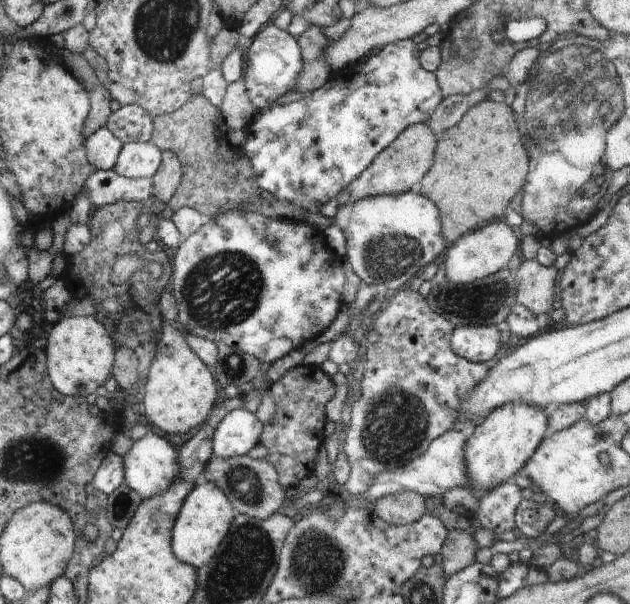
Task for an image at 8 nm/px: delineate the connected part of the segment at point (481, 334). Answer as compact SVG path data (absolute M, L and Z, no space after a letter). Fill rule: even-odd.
M468 325L455 327L451 336L452 352L476 363L489 362L501 355L497 326Z

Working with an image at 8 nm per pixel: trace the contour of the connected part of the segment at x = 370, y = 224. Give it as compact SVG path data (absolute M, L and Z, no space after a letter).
M411 190L348 201L331 219L346 239L344 260L350 262L362 282L377 284L383 291L395 292L407 287L427 265L440 261L448 247L442 238L436 204Z

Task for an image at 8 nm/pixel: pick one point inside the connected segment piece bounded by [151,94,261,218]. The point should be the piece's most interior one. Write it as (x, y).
(216, 176)

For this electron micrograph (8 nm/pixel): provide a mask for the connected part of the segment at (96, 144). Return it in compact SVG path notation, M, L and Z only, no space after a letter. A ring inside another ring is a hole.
M104 126L90 135L86 140L90 164L95 169L113 170L123 143Z

